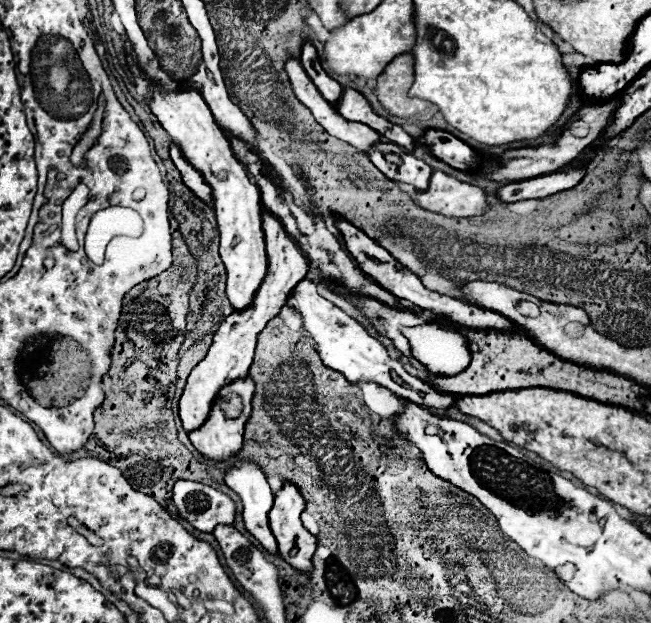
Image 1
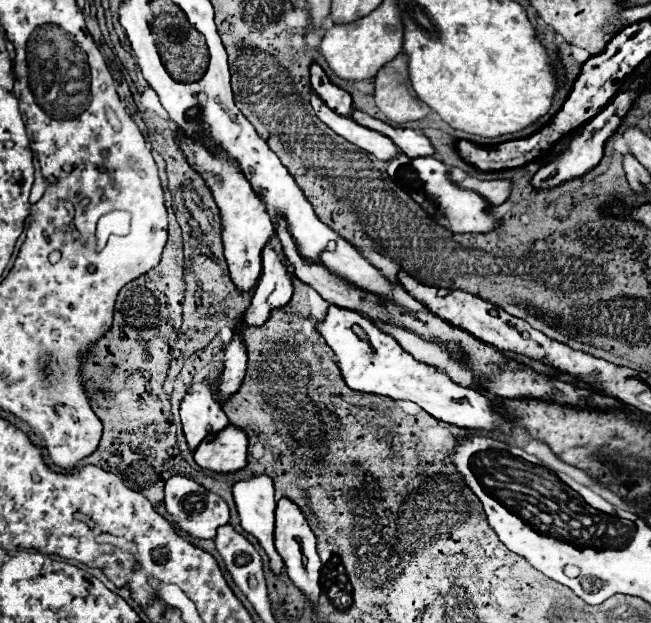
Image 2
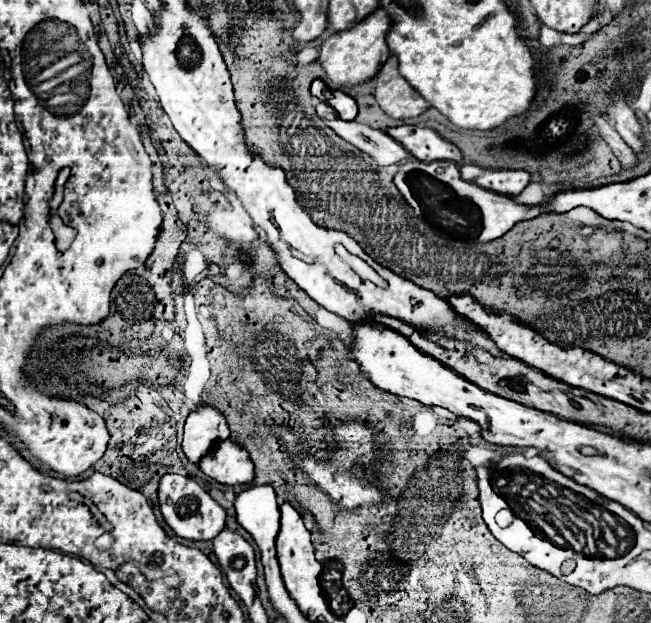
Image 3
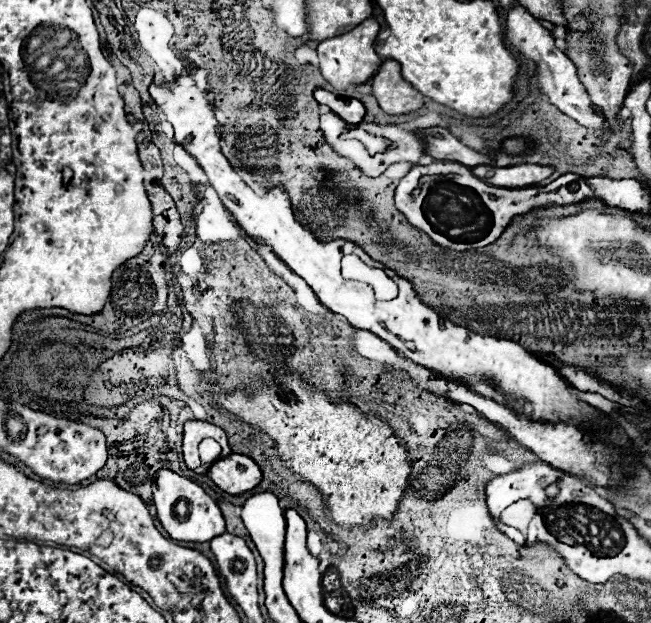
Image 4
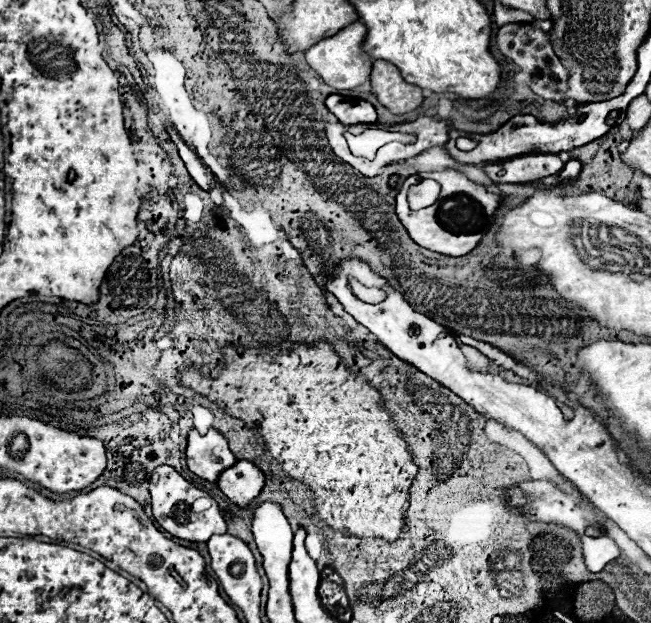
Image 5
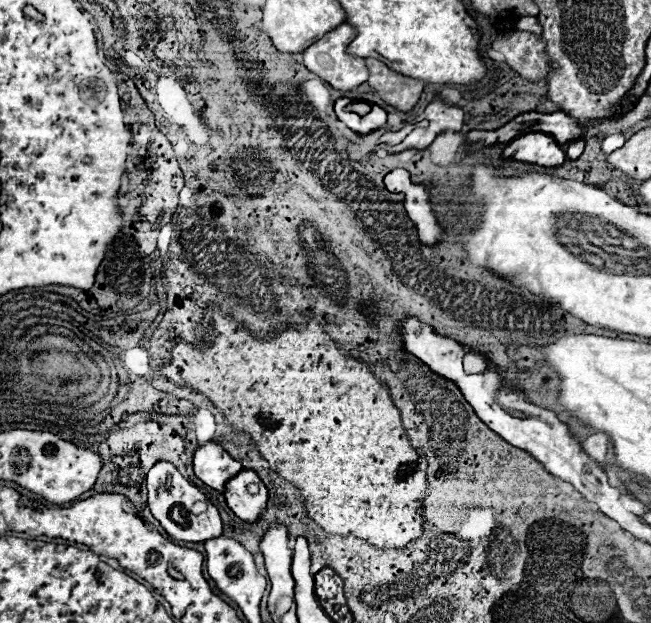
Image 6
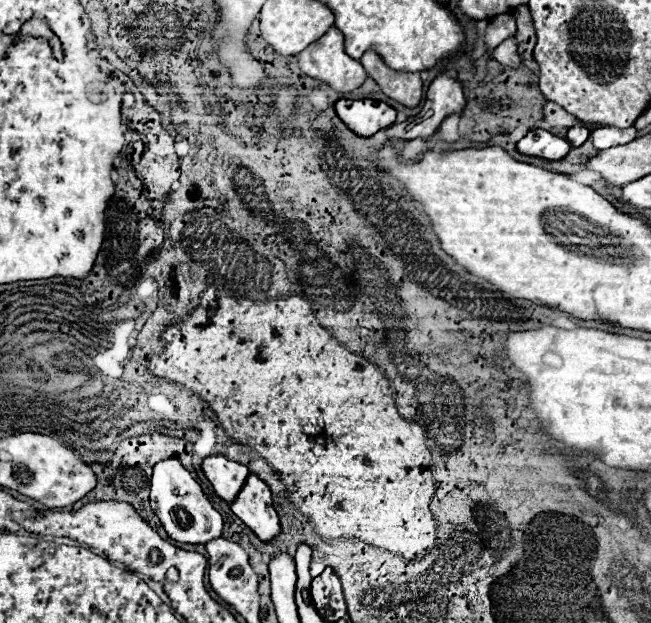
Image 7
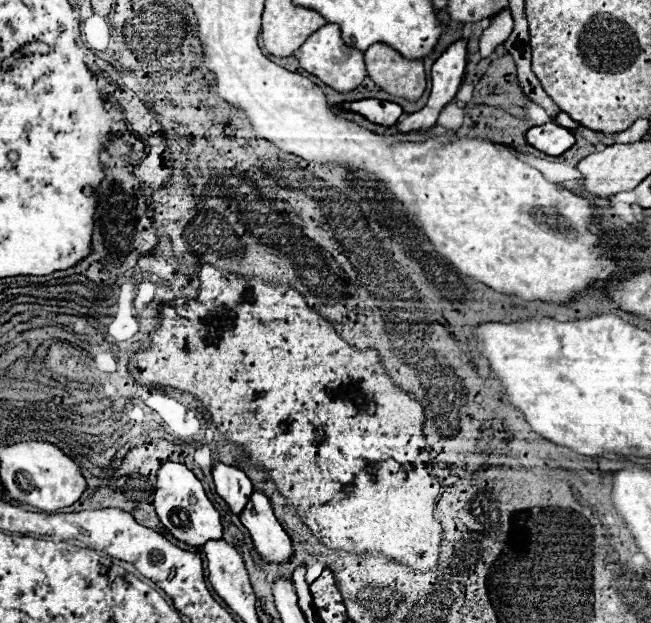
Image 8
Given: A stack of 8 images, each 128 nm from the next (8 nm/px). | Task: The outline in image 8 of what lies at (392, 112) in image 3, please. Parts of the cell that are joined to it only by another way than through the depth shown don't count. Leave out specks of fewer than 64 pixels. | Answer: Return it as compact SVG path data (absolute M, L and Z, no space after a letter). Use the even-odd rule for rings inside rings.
M372 44L364 52L368 76L388 94L416 102L426 88L424 64L420 60L404 60L386 44Z

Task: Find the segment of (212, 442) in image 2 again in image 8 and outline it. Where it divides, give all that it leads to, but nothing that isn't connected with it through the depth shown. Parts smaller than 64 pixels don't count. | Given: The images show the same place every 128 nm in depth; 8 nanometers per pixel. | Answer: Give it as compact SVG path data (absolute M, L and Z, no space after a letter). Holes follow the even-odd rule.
M254 490L246 502L242 524L248 528L258 554L266 562L286 562L292 556L292 544L280 522L272 512L272 504L264 492Z

